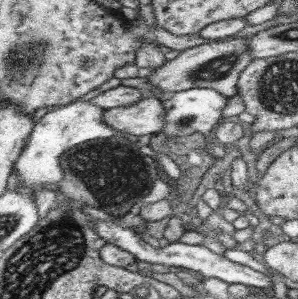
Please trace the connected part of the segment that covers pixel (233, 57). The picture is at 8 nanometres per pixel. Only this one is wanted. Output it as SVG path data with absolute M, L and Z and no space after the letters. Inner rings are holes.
M247 36L246 38L226 38L183 50L175 60L168 61L163 67L155 70L156 72L148 77L147 80L153 84L154 87L158 87L163 94L203 87L215 89L225 96L232 97L237 93L239 75L241 75L241 72L254 60L250 52L250 46L247 46L247 42L249 42L251 38L252 36Z

